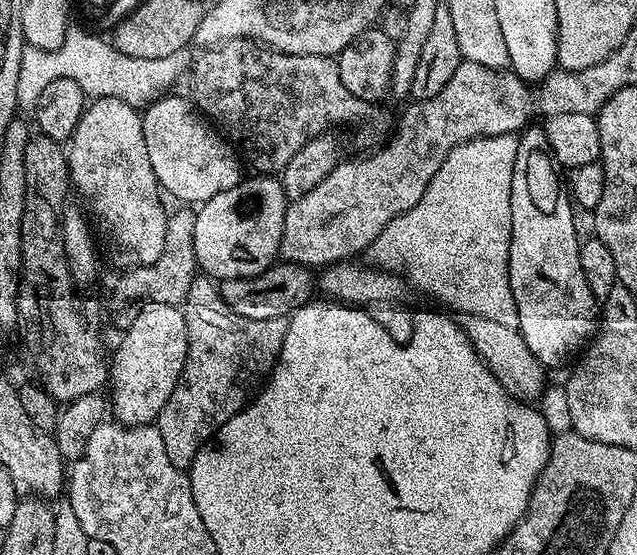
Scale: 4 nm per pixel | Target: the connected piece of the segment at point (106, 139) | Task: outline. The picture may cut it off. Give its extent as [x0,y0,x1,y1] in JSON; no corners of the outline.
[66,97,168,269]

